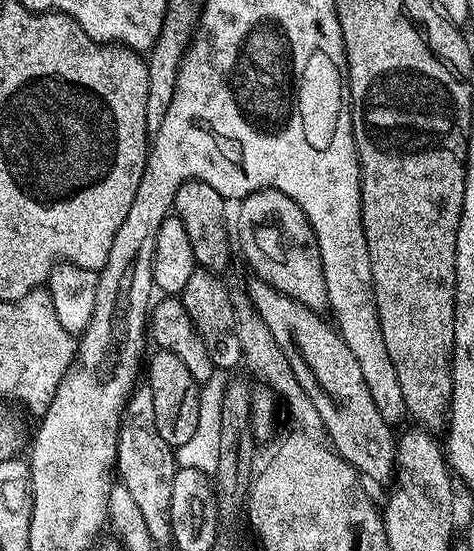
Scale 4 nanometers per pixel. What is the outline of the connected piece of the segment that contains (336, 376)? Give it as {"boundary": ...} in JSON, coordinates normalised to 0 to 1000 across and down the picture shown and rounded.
{"boundary":[[[534,505],[534,510],[530,512],[523,510],[521,521],[525,526],[525,544],[538,555],[538,563],[546,570],[546,577],[555,577],[555,584],[563,584],[563,599],[572,599],[572,606],[580,613],[580,621],[589,621],[589,635],[597,635],[597,642],[605,642],[605,657],[614,657],[614,672],[622,672],[622,686],[631,686],[631,701],[639,701],[639,708],[656,722],[656,730],[665,730],[665,744],[669,746],[669,750],[673,751],[673,759],[677,760],[677,777],[681,779],[681,784],[688,784],[688,788],[694,789],[696,800],[692,799],[692,804],[698,808],[703,819],[709,820],[713,828],[724,829],[724,833],[728,833],[728,837],[734,838],[745,849],[751,849],[755,858],[759,858],[764,866],[781,864],[781,868],[787,871],[816,869],[814,873],[819,873],[823,866],[831,862],[831,857],[833,857],[833,784],[827,784],[827,780],[821,779],[821,777],[827,777],[823,764],[812,762],[808,759],[808,751],[800,751],[800,744],[795,742],[795,739],[791,739],[791,730],[783,724],[783,708],[774,708],[774,693],[766,693],[766,679],[762,677],[762,673],[757,673],[757,657],[741,642],[741,633],[732,630],[732,621],[724,621],[724,613],[719,612],[717,603],[711,601],[709,593],[705,593],[705,590],[696,586],[696,583],[688,579],[688,575],[686,575],[688,583],[684,581],[681,575],[677,575],[679,568],[675,564],[662,563],[658,559],[650,559],[648,555],[639,555],[622,541],[614,541],[605,534],[597,534],[589,526],[580,526],[580,519],[572,519],[559,508],[553,508],[549,505]]]}

